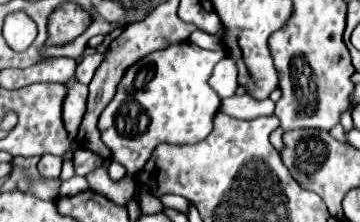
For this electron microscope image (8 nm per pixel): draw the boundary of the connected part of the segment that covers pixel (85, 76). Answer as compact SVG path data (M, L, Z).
M90 54L90 56L84 56L84 58L78 62L76 78L78 78L82 84L90 84L90 80L92 80L92 76L94 76L94 70L100 66L102 60L104 60L104 54Z

